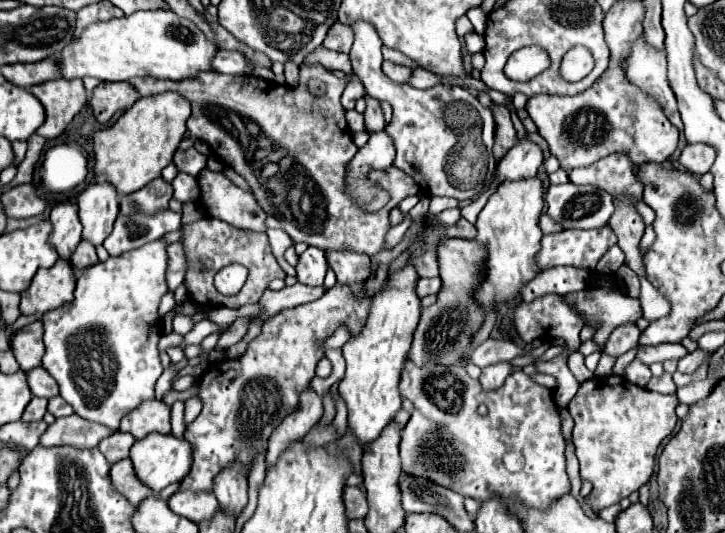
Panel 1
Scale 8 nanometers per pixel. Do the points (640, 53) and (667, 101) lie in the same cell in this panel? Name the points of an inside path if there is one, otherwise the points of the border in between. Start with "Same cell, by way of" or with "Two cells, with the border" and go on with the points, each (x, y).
Same cell, by way of (657, 77)

